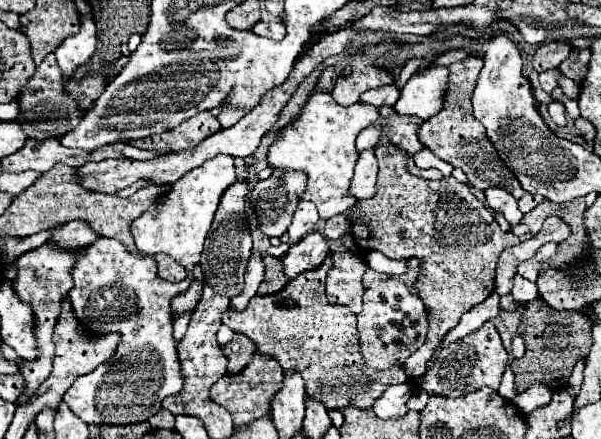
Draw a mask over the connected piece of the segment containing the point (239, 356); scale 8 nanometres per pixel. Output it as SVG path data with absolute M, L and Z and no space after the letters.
M236 335L230 343L224 345L224 355L228 357L228 373L240 373L240 369L244 369L248 365L248 361L252 359L256 347L254 343L246 337L246 335Z

